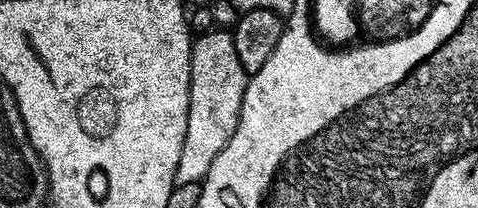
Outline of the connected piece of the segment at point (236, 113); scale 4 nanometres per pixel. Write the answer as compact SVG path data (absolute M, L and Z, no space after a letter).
M215 27L209 33L202 33L192 42L189 50L189 110L187 111L187 135L183 143L183 155L179 155L179 167L175 167L177 185L204 182L211 171L211 163L215 163L219 151L227 147L231 135L235 135L237 124L241 118L243 95L247 84L247 74L243 71L243 63L239 63L239 55L235 51L232 32Z

